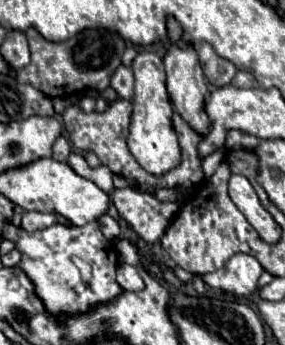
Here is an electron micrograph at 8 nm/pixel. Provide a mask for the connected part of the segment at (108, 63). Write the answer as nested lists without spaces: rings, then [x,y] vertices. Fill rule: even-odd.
[[[36,29],[26,31],[32,63],[16,73],[16,79],[20,83],[30,83],[32,87],[38,87],[48,97],[58,95],[70,95],[82,89],[98,89],[104,91],[110,85],[110,77],[120,65],[122,53],[124,53],[124,39],[116,33],[110,33],[106,29],[88,29],[78,33],[76,37],[64,41],[64,43],[52,43],[46,41]]]

